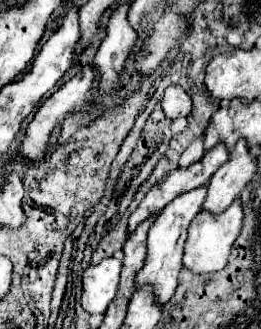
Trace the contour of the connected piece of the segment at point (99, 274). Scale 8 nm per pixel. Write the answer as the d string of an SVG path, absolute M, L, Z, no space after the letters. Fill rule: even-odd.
M114 257L90 265L82 275L82 307L88 313L104 313L116 297L122 263Z

